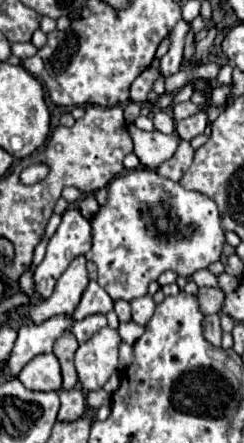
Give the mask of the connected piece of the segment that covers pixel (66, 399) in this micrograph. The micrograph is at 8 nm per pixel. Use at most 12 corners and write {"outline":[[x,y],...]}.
{"outline":[[79,388],[61,390],[59,422],[73,422],[85,412]]}

